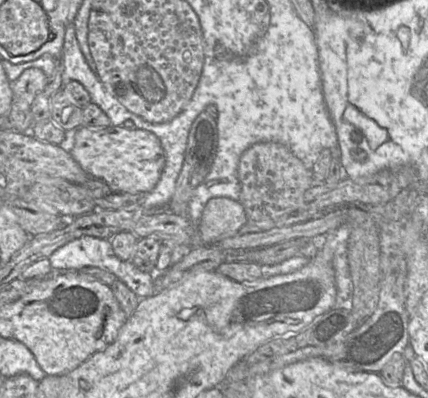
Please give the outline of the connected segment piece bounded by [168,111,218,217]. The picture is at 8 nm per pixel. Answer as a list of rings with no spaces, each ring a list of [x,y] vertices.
[[[203,111],[193,122],[188,135],[183,166],[176,181],[168,210],[187,217],[188,204],[195,188],[209,173],[218,144],[216,120]]]

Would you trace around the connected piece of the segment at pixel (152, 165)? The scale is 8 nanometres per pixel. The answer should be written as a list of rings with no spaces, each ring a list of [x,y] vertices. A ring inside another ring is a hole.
[[[122,126],[79,127],[70,154],[91,178],[103,181],[115,191],[130,194],[150,192],[159,181],[165,164],[164,150],[157,136],[146,130]]]

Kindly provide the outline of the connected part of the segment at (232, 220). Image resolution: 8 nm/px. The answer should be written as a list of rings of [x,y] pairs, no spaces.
[[[212,198],[205,205],[198,223],[198,243],[216,245],[247,223],[243,206],[229,198]]]

